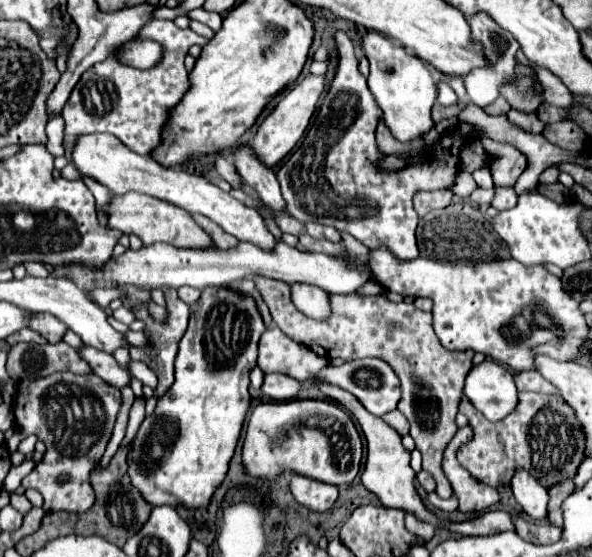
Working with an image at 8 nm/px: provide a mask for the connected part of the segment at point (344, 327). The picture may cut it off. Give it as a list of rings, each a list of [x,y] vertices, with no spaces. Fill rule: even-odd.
[[[253,277],[253,283],[267,303],[277,327],[293,341],[301,341],[311,351],[327,359],[341,357],[345,361],[353,361],[363,357],[381,357],[395,369],[403,389],[397,409],[411,425],[411,437],[423,455],[423,469],[429,471],[437,483],[435,493],[441,499],[449,499],[453,491],[441,471],[441,459],[447,443],[457,431],[455,417],[459,413],[463,381],[473,365],[475,353],[451,353],[451,349],[443,349],[443,345],[439,345],[439,337],[435,337],[431,313],[415,309],[413,303],[393,303],[383,295],[331,295],[333,313],[327,323],[317,323],[295,309],[291,303],[291,287],[287,283],[271,281],[267,277]]]

